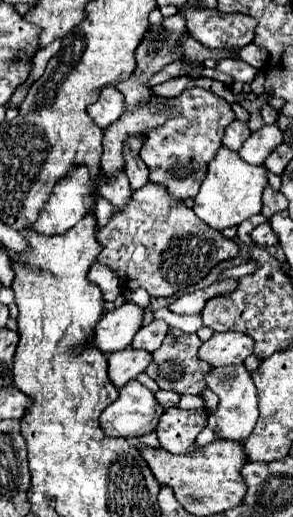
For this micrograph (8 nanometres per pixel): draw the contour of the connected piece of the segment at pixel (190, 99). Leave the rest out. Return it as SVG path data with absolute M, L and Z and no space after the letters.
M192 87L182 95L174 97L172 105L178 111L178 115L168 119L162 127L154 129L148 135L148 139L142 145L140 157L150 169L152 183L164 185L176 199L196 197L206 177L206 165L222 147L224 129L236 119L236 115L224 99L200 87Z

